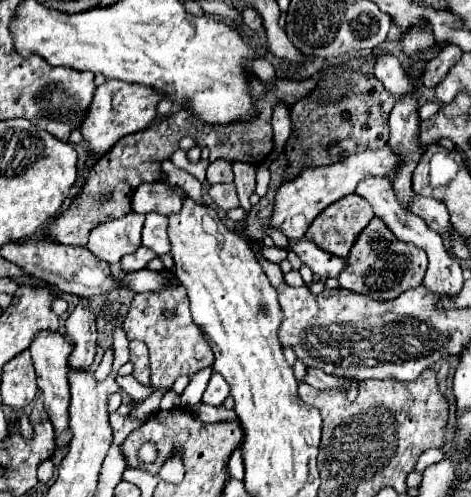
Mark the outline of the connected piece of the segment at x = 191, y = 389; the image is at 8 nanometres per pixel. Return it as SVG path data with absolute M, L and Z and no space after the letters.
M205 368L197 374L193 374L193 378L189 380L185 392L181 394L181 408L185 408L187 412L193 412L193 408L201 402L201 396L205 392L205 386L209 382L209 376L211 376L211 368Z

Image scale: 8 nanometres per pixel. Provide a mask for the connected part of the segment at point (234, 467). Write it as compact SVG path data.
M235 448L233 454L229 456L229 460L227 460L227 472L235 480L243 480L243 458L241 458L239 448Z

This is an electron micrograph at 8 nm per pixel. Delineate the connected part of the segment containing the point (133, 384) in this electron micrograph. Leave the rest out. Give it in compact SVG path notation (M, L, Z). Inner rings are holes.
M117 376L117 382L121 384L121 388L135 400L135 402L143 402L145 398L149 398L155 392L155 386L145 386L141 382L137 382L133 376Z

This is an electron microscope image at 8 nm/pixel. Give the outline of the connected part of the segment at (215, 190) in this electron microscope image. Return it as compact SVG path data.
M215 184L209 188L209 196L211 196L213 204L225 212L239 206L235 184Z

